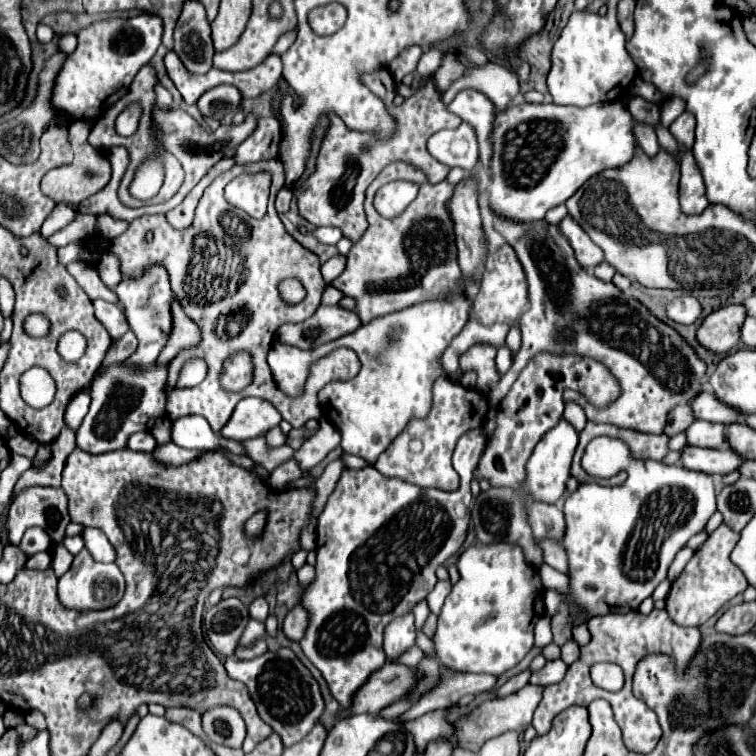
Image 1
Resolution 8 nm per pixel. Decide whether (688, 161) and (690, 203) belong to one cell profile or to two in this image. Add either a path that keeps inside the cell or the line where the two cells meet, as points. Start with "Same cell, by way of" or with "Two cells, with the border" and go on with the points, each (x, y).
Same cell, by way of (688, 181), (688, 201)

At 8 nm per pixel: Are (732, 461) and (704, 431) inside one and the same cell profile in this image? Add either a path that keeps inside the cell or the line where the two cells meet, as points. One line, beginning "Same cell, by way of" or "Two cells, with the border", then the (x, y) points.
Two cells, with the border (686, 445), (709, 449), (722, 449), (727, 447)

